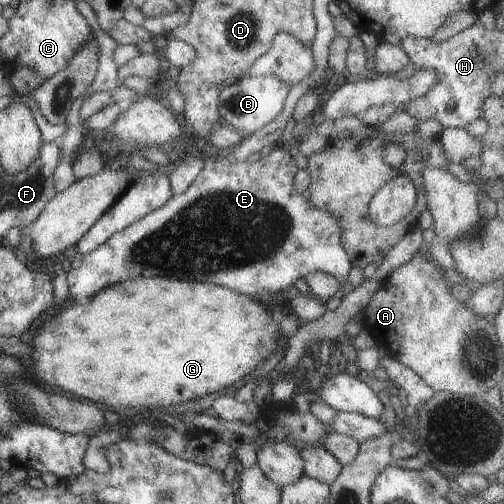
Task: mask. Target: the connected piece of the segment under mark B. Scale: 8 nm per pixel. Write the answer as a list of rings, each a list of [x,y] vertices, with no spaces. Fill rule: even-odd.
[[[274,75],[243,77],[237,83],[223,88],[217,98],[217,111],[223,123],[238,131],[242,137],[260,130],[282,110],[290,85]]]

